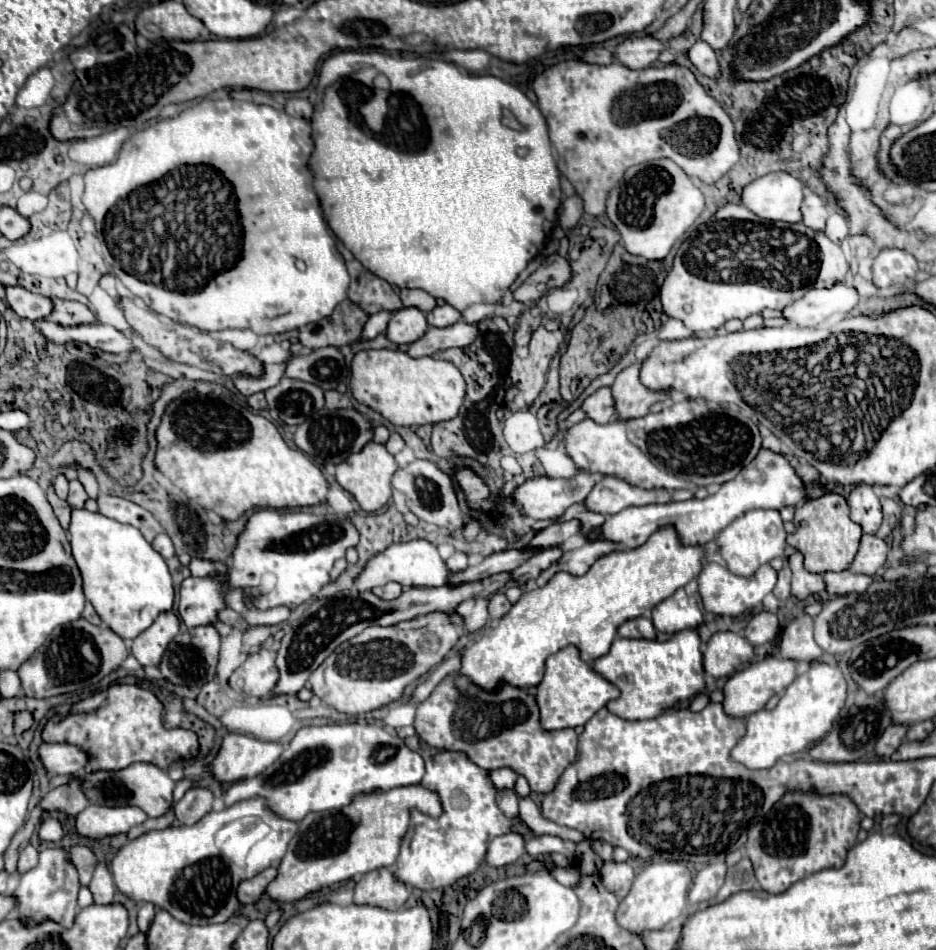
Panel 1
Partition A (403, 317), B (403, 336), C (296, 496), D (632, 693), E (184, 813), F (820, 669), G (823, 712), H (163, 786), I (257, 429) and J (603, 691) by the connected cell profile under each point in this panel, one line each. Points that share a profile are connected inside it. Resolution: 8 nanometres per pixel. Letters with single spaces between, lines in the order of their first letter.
A B
C I
D
E
F G
H
J

